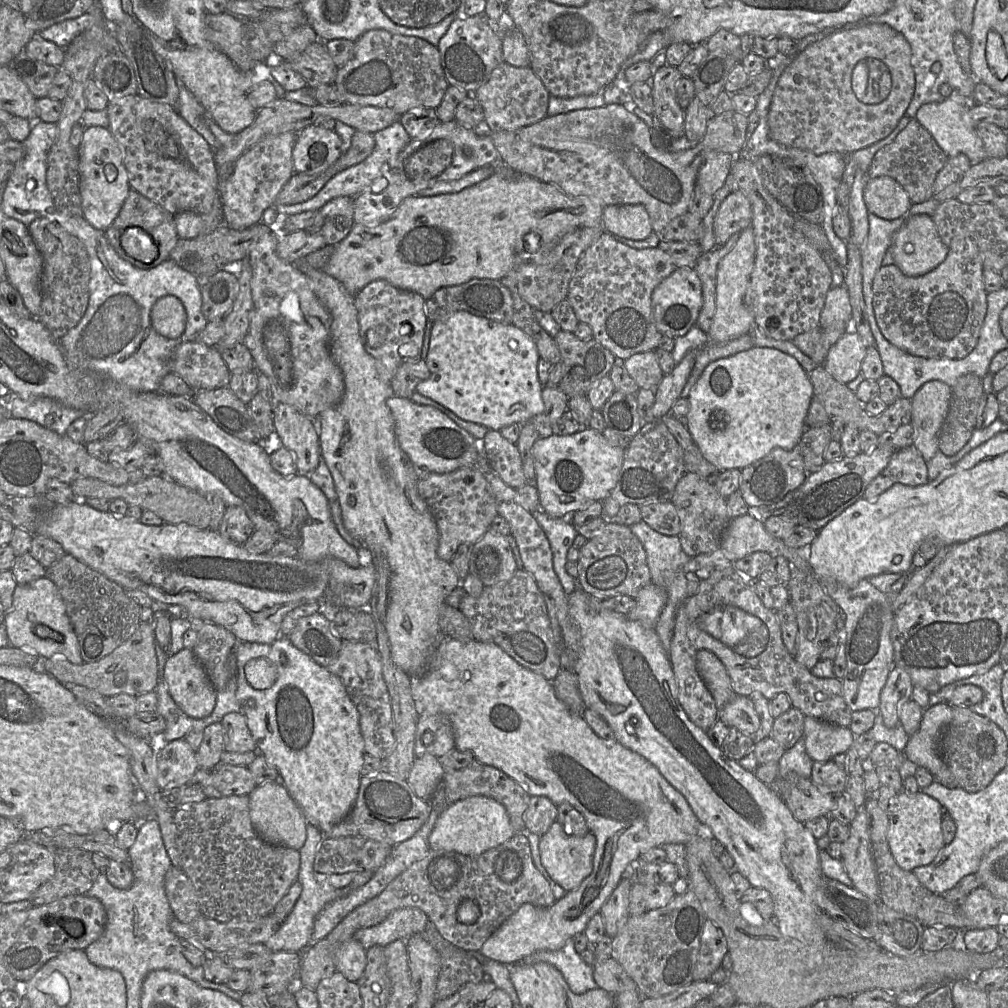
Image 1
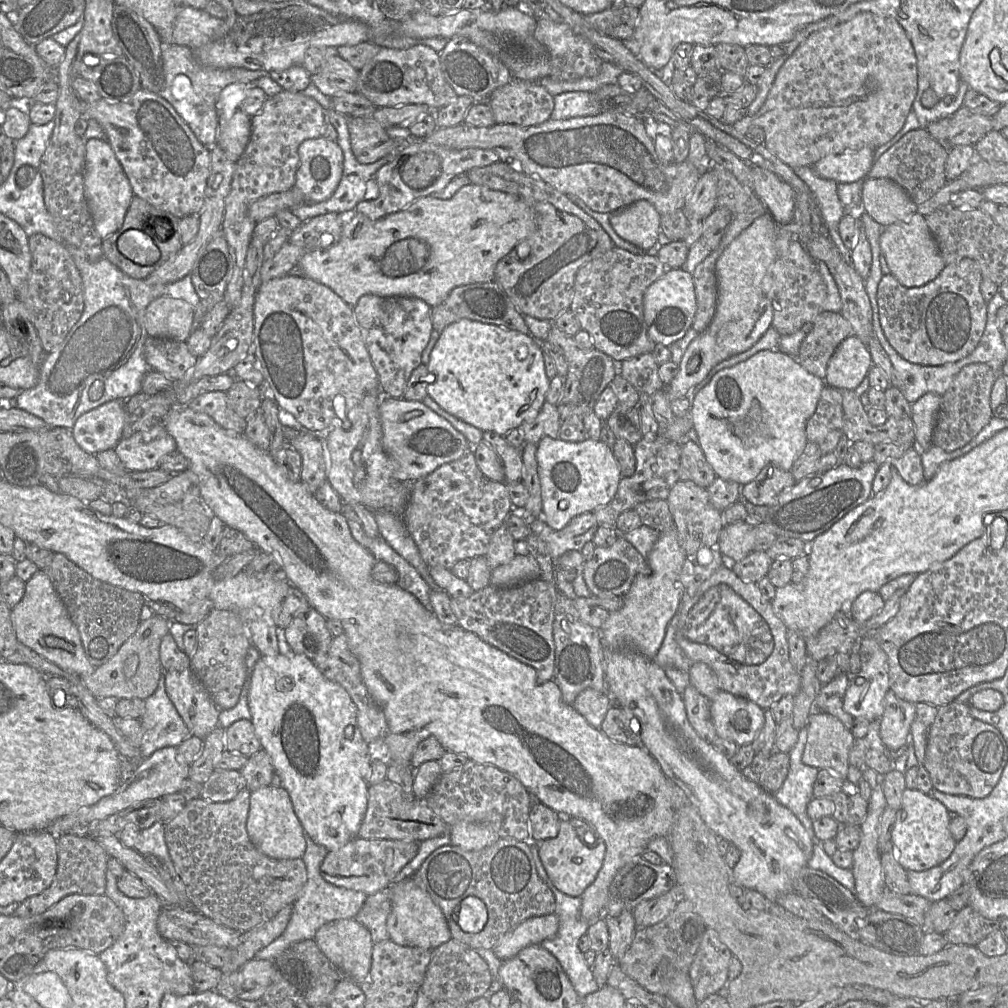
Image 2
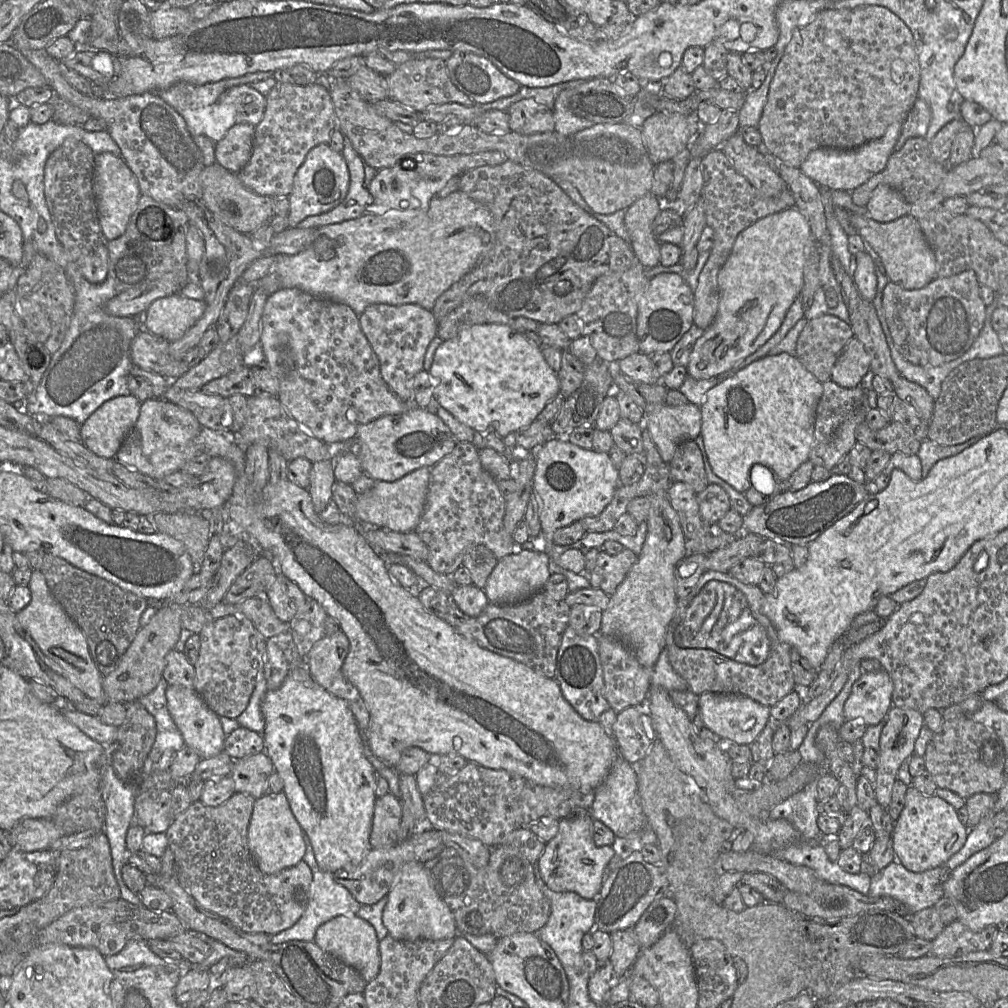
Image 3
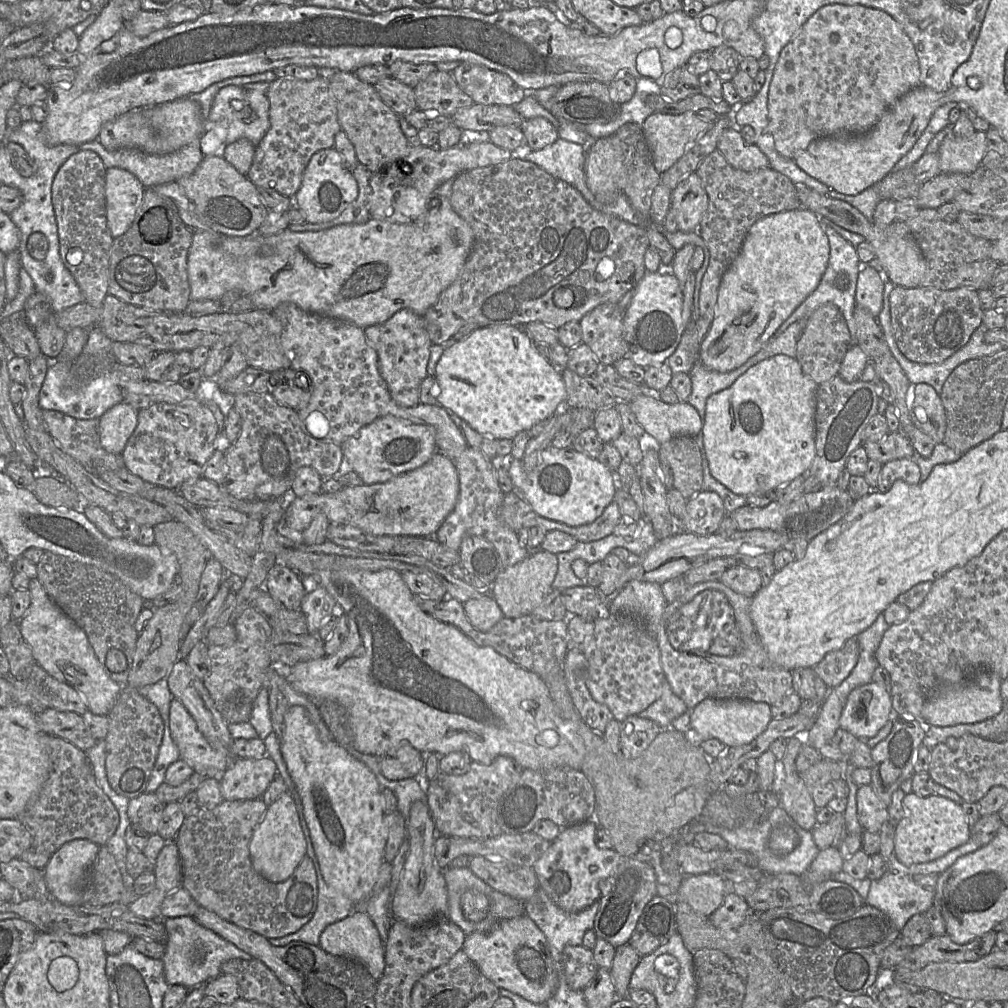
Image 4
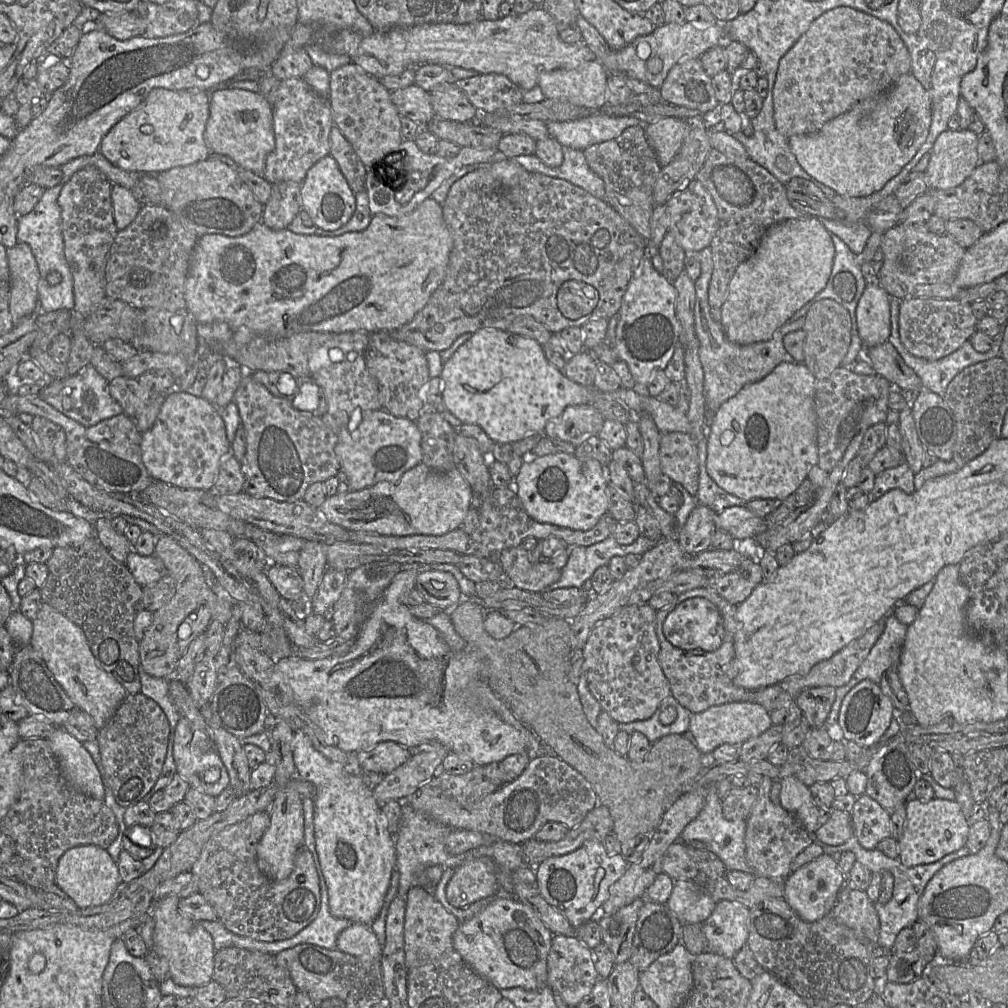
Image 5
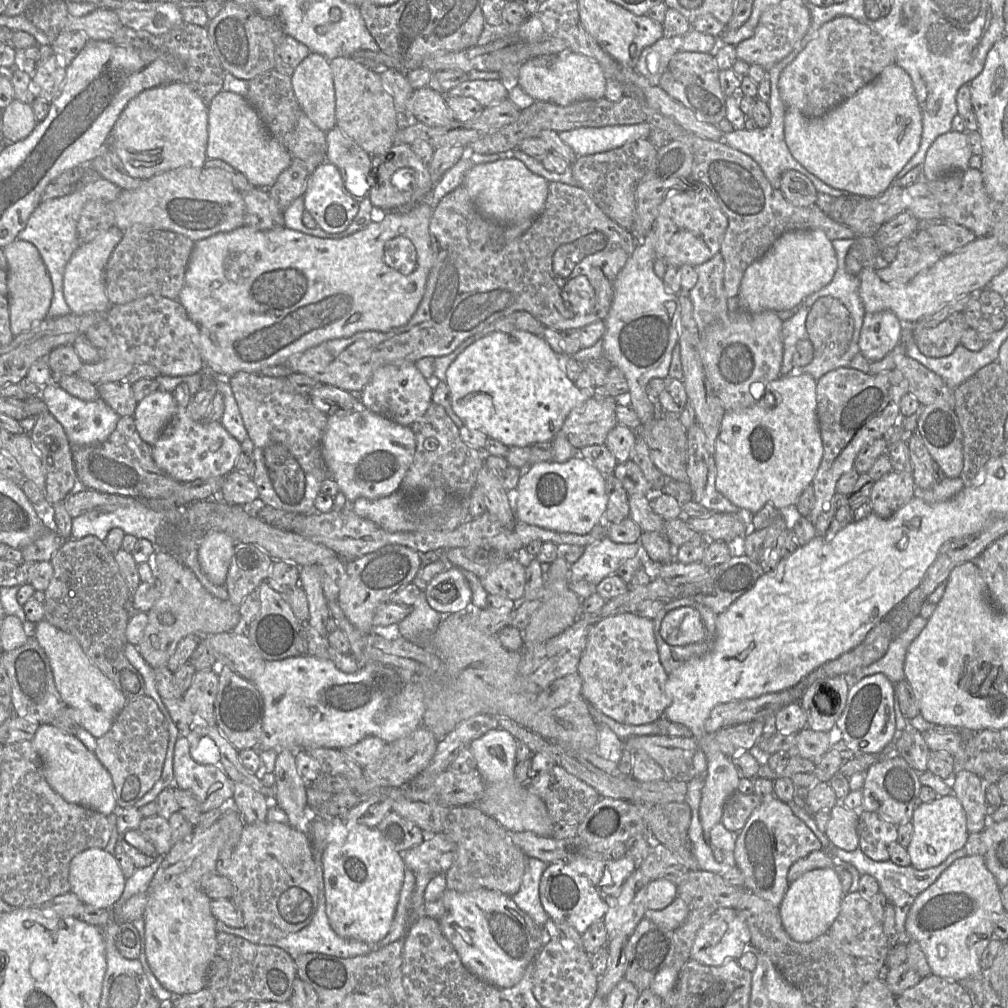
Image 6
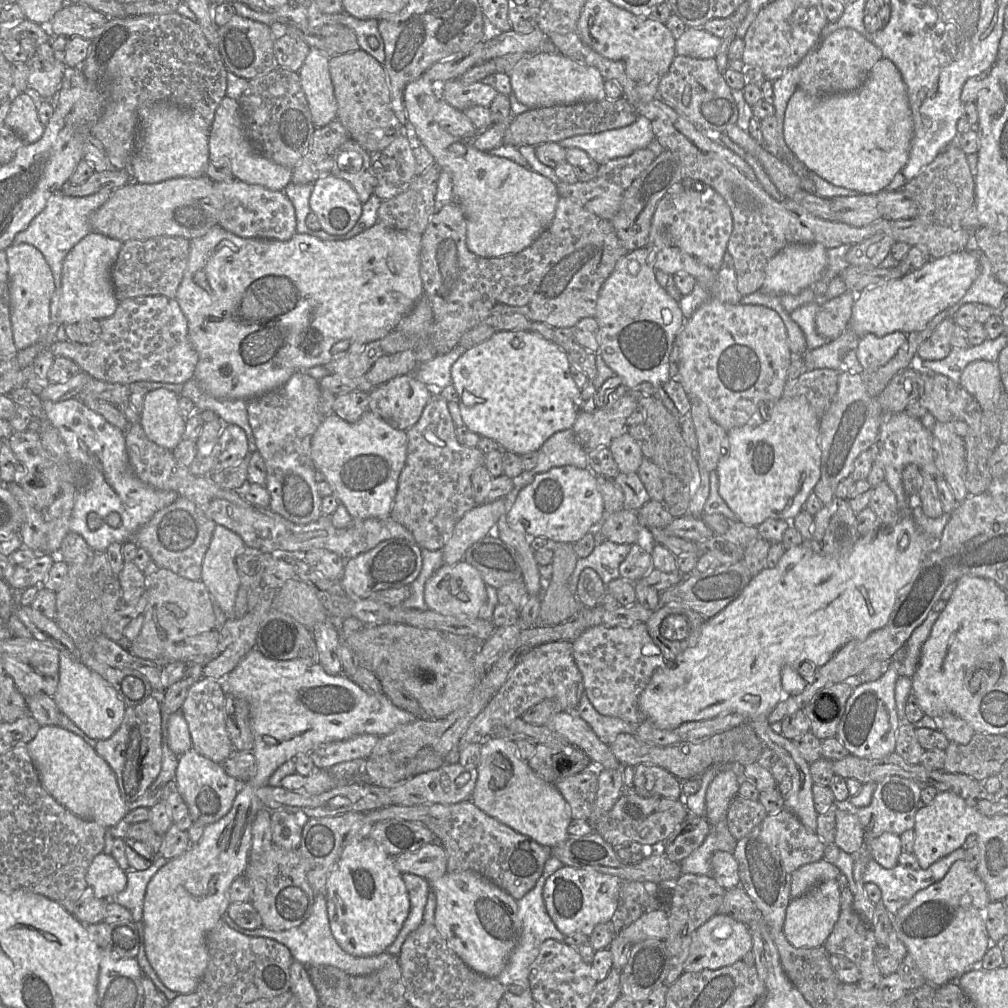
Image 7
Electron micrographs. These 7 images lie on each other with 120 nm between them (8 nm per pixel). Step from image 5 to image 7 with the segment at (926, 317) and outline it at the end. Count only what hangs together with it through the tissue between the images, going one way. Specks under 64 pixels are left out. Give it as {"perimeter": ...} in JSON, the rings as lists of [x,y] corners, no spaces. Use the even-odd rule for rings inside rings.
{"perimeter":[[[946,317],[919,346],[916,360],[937,361],[946,358],[952,350],[951,338],[955,326],[953,317]]]}

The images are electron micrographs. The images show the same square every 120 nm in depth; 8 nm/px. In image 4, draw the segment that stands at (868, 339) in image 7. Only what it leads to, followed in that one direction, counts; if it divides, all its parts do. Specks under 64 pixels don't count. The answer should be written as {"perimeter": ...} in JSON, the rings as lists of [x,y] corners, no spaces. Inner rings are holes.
{"perimeter":[[[871,266],[861,269],[856,284],[856,305],[868,310],[876,319],[883,307],[885,277]]]}

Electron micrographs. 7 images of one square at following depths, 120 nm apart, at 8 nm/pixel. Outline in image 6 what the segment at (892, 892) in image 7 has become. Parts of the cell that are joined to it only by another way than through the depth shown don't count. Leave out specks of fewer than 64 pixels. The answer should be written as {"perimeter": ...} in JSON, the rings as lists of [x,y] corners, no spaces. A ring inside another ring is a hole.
{"perimeter":[[[795,797],[792,801],[788,802],[793,813],[801,819],[818,837],[822,843],[822,847],[826,852],[830,852],[831,856],[837,861],[837,863],[847,863],[854,866],[860,875],[868,874],[874,877],[879,885],[880,891],[885,895],[888,903],[891,903],[894,906],[895,910],[895,928],[899,935],[899,942],[906,939],[905,931],[905,921],[908,915],[908,912],[916,899],[916,897],[926,890],[930,885],[932,885],[940,874],[947,869],[955,860],[966,856],[966,850],[963,847],[960,850],[957,850],[950,854],[940,865],[927,868],[923,870],[917,870],[913,866],[899,866],[893,863],[891,860],[888,861],[874,861],[868,856],[866,856],[861,849],[858,847],[853,851],[845,851],[840,848],[835,847],[829,841],[827,836],[821,832],[816,824],[814,815],[808,811],[804,803],[801,801],[795,801]]]}

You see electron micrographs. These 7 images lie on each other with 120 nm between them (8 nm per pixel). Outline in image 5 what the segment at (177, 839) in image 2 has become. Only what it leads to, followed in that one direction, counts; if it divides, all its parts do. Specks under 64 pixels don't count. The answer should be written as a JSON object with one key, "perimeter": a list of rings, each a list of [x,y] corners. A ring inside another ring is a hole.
{"perimeter":[[[261,811],[225,828],[203,846],[198,860],[190,870],[198,884],[197,893],[212,906],[218,921],[236,935],[261,942],[281,941],[295,936],[317,917],[320,909],[319,878],[313,856],[305,845],[298,850],[294,869],[285,880],[271,880],[259,869],[256,848],[269,825],[269,814]]]}

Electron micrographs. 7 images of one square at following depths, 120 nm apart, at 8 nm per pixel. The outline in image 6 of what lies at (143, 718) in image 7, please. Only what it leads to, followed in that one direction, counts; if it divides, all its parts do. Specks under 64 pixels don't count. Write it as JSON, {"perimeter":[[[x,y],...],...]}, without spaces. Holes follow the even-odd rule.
{"perimeter":[[[149,696],[128,700],[110,730],[96,739],[95,756],[111,775],[118,807],[130,808],[159,780],[169,742],[167,721]]]}

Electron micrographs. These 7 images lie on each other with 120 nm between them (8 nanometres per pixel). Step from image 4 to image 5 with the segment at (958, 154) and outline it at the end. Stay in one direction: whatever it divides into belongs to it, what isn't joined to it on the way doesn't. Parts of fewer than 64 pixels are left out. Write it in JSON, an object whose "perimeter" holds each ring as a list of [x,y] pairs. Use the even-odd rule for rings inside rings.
{"perimeter":[[[970,130],[943,131],[930,150],[930,161],[925,171],[928,189],[949,189],[960,185],[979,164],[978,135]]]}

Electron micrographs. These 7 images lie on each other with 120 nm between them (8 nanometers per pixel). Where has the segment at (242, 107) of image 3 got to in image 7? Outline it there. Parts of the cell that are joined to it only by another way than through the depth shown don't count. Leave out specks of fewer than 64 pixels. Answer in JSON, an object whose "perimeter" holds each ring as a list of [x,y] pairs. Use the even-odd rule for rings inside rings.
{"perimeter":[[[227,96],[216,109],[210,126],[209,159],[213,163],[223,163],[231,170],[234,179],[248,184],[260,185],[273,191],[284,191],[291,182],[293,169],[269,160],[254,148],[247,137],[239,101]]]}

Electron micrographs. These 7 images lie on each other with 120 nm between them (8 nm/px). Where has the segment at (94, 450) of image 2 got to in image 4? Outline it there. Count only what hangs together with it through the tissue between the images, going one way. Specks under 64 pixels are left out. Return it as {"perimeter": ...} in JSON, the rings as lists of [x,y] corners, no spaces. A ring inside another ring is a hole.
{"perimeter":[[[123,401],[108,409],[99,418],[99,436],[103,448],[121,454],[138,424],[139,411]]]}

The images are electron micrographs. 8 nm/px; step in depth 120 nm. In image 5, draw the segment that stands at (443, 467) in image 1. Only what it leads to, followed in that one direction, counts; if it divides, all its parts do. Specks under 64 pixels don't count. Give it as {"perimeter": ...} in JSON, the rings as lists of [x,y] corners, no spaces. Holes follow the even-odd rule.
{"perimeter":[[[383,409],[360,412],[355,431],[342,427],[337,438],[334,450],[349,491],[369,488],[381,481],[396,482],[406,471],[422,463],[421,433],[416,422]]]}

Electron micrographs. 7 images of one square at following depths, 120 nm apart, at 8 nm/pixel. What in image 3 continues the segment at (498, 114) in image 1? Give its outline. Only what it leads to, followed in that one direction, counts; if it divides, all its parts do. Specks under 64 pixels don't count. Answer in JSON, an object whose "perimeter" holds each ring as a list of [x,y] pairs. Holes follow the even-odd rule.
{"perimeter":[[[533,98],[522,99],[507,110],[512,131],[523,135],[555,131],[553,110]]]}

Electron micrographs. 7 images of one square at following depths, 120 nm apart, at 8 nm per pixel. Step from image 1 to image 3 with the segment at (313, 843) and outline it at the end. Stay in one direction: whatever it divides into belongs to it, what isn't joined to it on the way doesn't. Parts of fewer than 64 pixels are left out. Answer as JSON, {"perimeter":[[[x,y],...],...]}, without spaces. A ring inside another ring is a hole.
{"perimeter":[[[303,829],[302,837],[306,845],[303,860],[308,864],[312,872],[310,901],[304,914],[292,927],[270,936],[270,942],[272,944],[281,944],[292,940],[314,941],[316,930],[319,926],[337,916],[355,916],[361,907],[361,904],[355,900],[352,894],[334,880],[333,874],[323,872],[319,869],[310,839]]]}

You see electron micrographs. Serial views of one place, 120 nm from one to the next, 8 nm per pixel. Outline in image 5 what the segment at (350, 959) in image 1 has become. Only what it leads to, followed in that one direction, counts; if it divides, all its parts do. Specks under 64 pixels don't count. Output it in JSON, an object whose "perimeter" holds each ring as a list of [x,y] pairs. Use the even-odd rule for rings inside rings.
{"perimeter":[[[352,923],[337,938],[336,949],[360,959],[381,960],[383,947],[370,926]]]}

